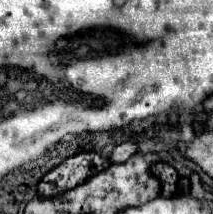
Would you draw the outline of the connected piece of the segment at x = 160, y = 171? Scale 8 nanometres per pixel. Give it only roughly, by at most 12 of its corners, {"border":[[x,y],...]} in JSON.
{"border":[[155,163],[151,173],[167,187],[167,197],[177,191],[177,171]]}

